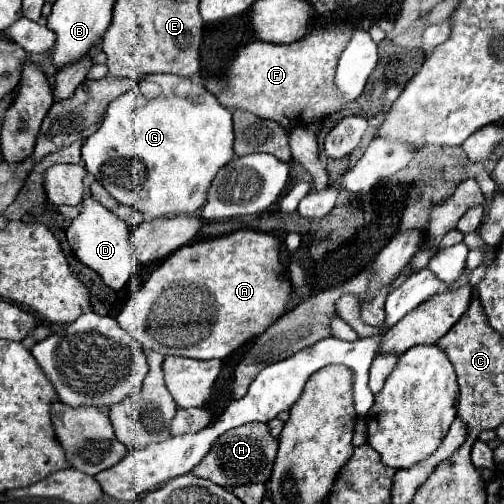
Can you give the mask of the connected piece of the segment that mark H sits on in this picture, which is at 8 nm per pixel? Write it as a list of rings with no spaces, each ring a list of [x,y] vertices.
[[[252,421],[252,425],[240,425],[240,429],[230,429],[224,433],[224,437],[212,445],[212,453],[208,453],[208,457],[204,457],[204,461],[192,469],[192,475],[210,479],[212,483],[226,489],[244,483],[266,483],[272,473],[276,449],[278,441],[268,433],[268,427],[256,425],[256,421]]]

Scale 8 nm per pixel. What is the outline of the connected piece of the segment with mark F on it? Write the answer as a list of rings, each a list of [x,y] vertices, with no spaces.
[[[336,23],[312,29],[296,43],[278,45],[256,39],[238,49],[224,77],[206,77],[204,87],[212,91],[224,107],[244,109],[262,119],[276,121],[286,131],[300,125],[314,125],[342,107],[340,93],[336,93],[334,73],[336,61],[354,31],[356,29],[348,23]]]

